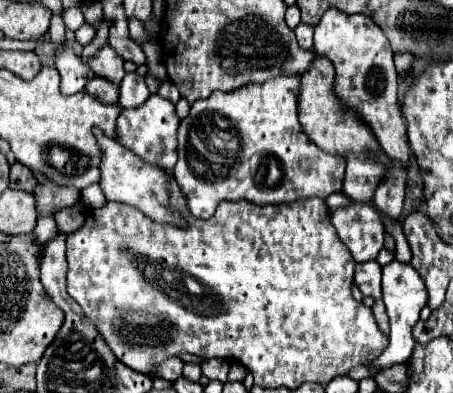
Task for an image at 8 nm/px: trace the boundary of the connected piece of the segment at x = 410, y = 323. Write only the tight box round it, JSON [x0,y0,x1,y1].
[378,261,426,369]

